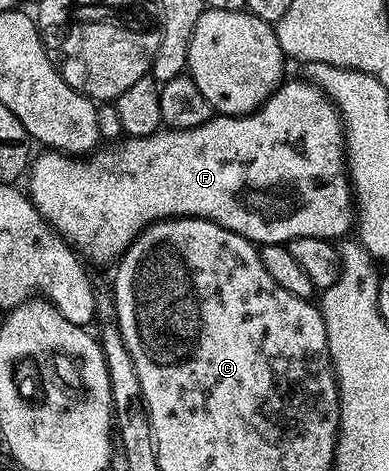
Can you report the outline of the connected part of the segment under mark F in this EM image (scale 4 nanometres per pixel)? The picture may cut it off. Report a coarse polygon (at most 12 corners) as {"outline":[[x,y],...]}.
{"outline":[[315,88],[94,149],[27,197],[82,259],[205,218],[254,244],[345,228]]}

